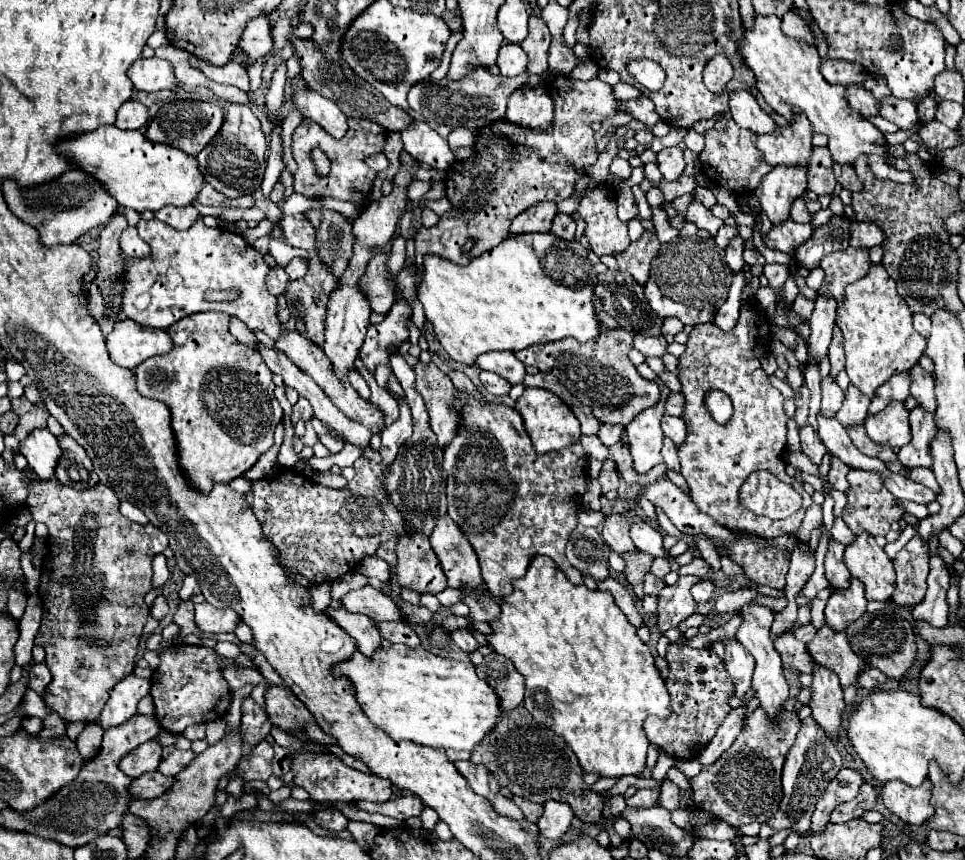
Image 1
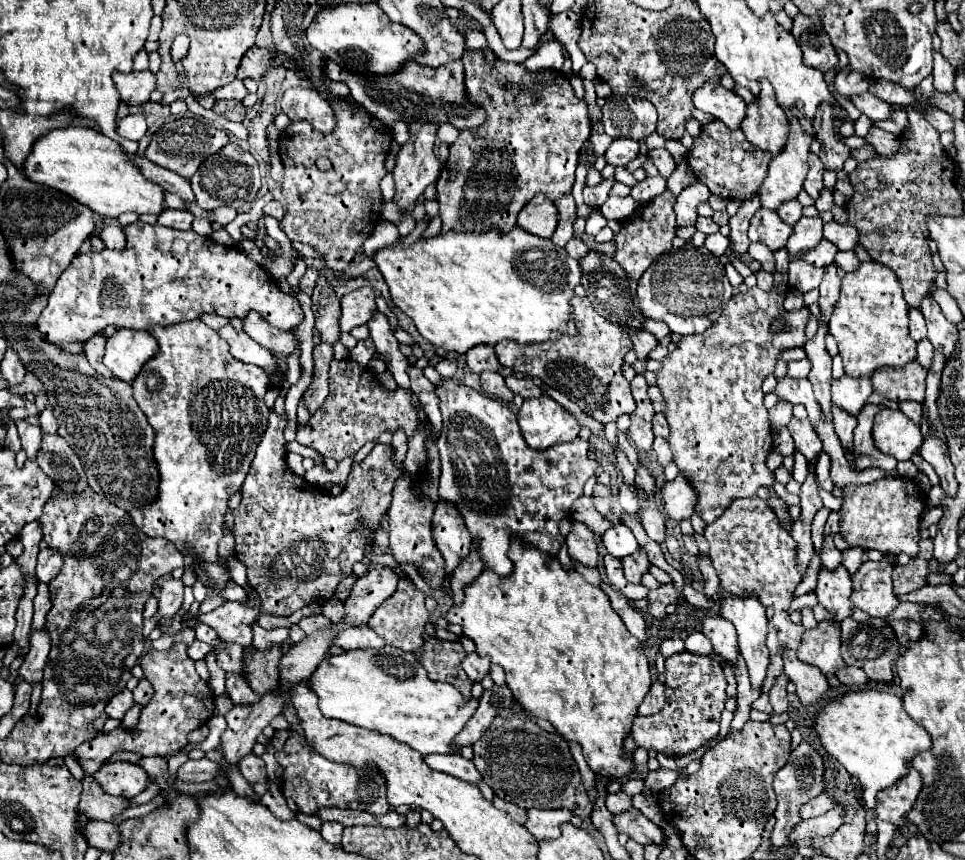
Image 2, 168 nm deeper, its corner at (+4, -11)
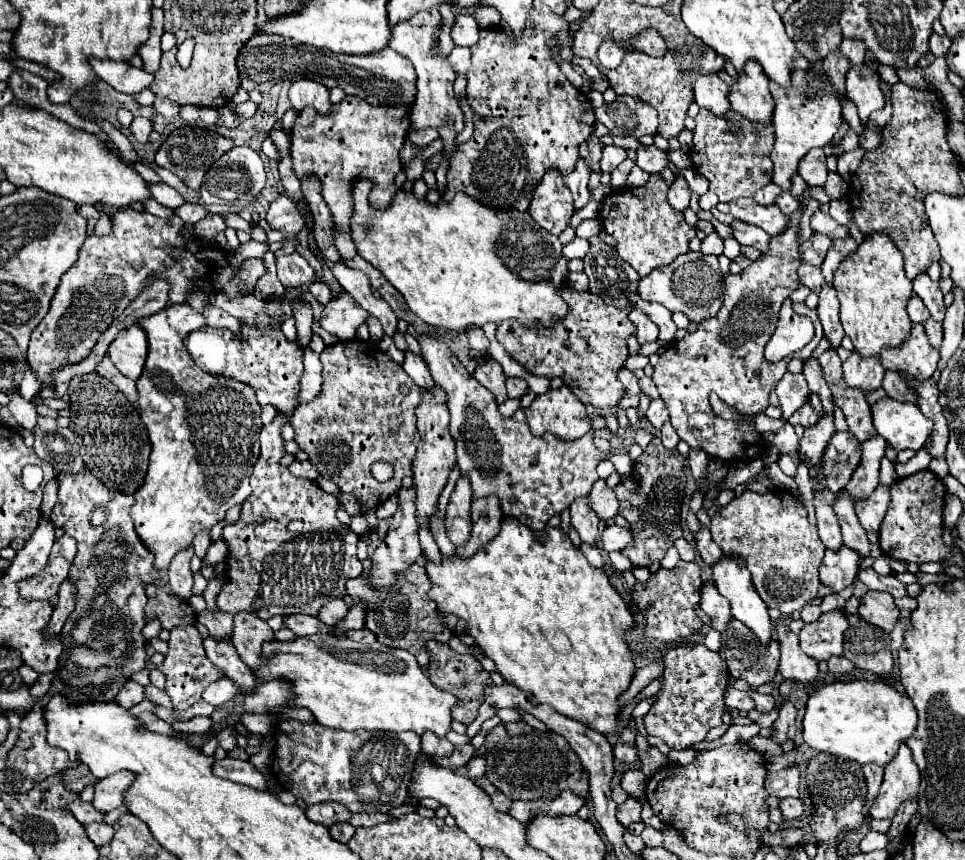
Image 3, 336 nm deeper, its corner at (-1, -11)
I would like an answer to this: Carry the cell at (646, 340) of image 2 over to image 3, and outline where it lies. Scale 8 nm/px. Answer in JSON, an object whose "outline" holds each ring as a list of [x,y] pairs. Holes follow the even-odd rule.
{"outline":[[[632,309],[630,311],[630,321],[636,325],[638,343],[650,343],[650,341],[658,339],[658,327],[640,309]]]}

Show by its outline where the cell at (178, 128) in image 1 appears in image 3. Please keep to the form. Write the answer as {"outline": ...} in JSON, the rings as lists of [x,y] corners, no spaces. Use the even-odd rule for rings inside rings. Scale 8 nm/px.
{"outline":[[[192,125],[178,127],[178,129],[174,129],[174,131],[168,135],[168,139],[160,145],[160,149],[158,149],[158,153],[156,153],[156,165],[172,171],[180,181],[186,183],[186,187],[190,187],[190,189],[194,189],[194,191],[200,189],[202,179],[204,179],[204,175],[206,175],[206,169],[210,169],[210,167],[206,167],[206,165],[212,165],[218,157],[222,157],[222,153],[226,153],[226,151],[230,151],[230,149],[234,147],[234,143],[232,143],[230,139],[226,139],[226,137],[222,137],[222,135],[216,135],[216,133],[214,133],[214,135],[208,133],[208,135],[202,135],[202,137],[204,137],[204,139],[202,139],[202,143],[200,143],[200,137],[198,137],[198,133],[196,133],[196,127],[192,127]]]}

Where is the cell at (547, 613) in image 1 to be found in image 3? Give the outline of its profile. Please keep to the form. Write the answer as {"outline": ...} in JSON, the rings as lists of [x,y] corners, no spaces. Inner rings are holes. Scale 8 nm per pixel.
{"outline":[[[504,517],[502,519],[502,527],[500,527],[500,533],[488,541],[486,545],[482,545],[482,549],[478,549],[472,557],[468,559],[462,559],[458,555],[452,555],[452,557],[446,557],[442,555],[442,561],[440,563],[432,563],[432,561],[426,561],[426,573],[430,577],[430,583],[432,583],[432,589],[430,589],[430,597],[438,603],[438,609],[448,615],[448,613],[454,613],[458,615],[460,619],[466,619],[468,621],[468,635],[476,641],[478,647],[484,647],[486,655],[492,657],[500,669],[500,675],[504,679],[508,679],[508,683],[516,685],[518,689],[522,689],[522,693],[526,693],[526,697],[530,697],[534,701],[534,705],[538,703],[546,703],[550,705],[556,713],[562,713],[566,717],[572,717],[572,719],[578,719],[580,723],[588,725],[590,729],[596,729],[600,733],[614,733],[616,731],[616,725],[618,725],[618,713],[620,713],[620,705],[618,705],[618,697],[628,689],[630,681],[632,681],[632,669],[634,669],[634,655],[630,653],[626,641],[624,641],[624,633],[630,631],[634,627],[634,619],[632,619],[632,613],[628,609],[628,603],[618,595],[618,591],[610,585],[608,581],[608,575],[604,569],[598,569],[598,567],[592,567],[586,559],[586,555],[574,547],[570,543],[570,537],[558,527],[552,531],[554,535],[548,535],[548,537],[534,537],[534,533],[530,533],[530,529],[526,529],[526,525],[522,525],[520,521],[514,521],[514,517]]]}

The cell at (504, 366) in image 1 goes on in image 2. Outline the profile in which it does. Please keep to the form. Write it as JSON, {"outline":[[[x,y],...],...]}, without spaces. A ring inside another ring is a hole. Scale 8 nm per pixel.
{"outline":[[[475,347],[475,349],[469,349],[469,353],[465,353],[465,361],[467,361],[467,367],[475,373],[483,373],[483,371],[495,371],[495,373],[501,373],[503,377],[511,375],[509,369],[503,369],[497,361],[497,355],[493,351],[493,347]]]}

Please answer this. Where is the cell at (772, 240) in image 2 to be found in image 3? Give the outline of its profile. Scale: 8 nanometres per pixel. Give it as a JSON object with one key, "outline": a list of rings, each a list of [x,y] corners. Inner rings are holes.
{"outline":[[[736,199],[732,203],[718,203],[718,209],[722,213],[730,213],[734,219],[762,227],[770,237],[780,235],[788,225],[788,217],[778,209],[776,203],[758,205],[754,199]]]}

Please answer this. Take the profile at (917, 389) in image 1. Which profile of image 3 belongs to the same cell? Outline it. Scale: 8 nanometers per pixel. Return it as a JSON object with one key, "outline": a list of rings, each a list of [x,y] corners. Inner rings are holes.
{"outline":[[[912,325],[910,341],[906,341],[906,345],[898,345],[898,349],[882,349],[880,359],[884,369],[908,371],[918,381],[932,377],[940,361],[938,351],[930,345],[922,325]]]}

